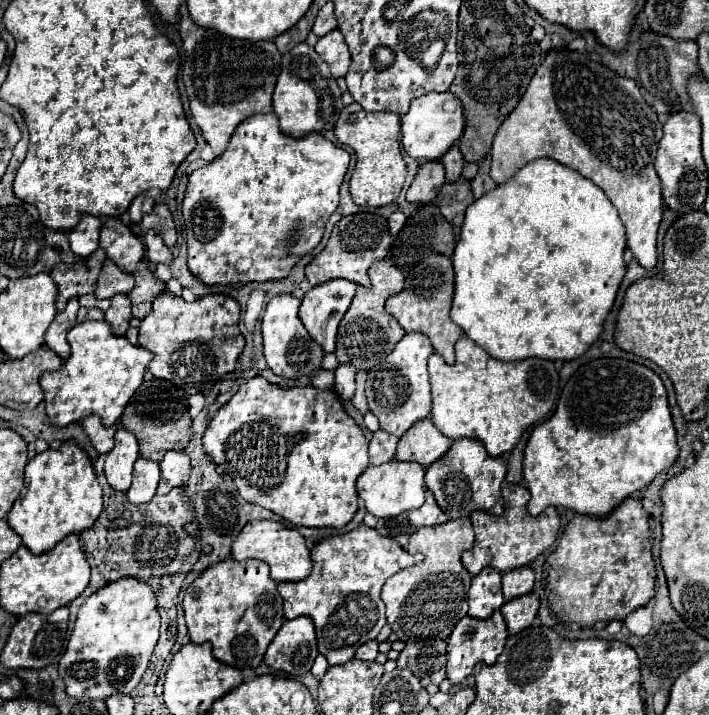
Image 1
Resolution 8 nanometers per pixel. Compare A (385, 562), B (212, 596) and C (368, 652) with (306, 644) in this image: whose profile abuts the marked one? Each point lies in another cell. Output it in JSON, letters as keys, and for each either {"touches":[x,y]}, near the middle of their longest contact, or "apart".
{"A":{"touches":[314,628]},"B":{"touches":[272,640]},"C":"apart"}

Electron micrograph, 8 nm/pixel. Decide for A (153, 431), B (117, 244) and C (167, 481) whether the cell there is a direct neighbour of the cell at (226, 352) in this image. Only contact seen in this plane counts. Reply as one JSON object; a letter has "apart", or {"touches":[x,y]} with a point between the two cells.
{"A":{"touches":[181,390]},"B":"apart","C":"apart"}

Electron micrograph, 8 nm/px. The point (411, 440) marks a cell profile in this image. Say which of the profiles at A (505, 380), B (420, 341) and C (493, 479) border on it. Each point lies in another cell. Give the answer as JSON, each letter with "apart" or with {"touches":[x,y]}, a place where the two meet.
{"A":{"touches":[439,429]},"B":{"touches":[413,425]},"C":{"touches":[441,457]}}

